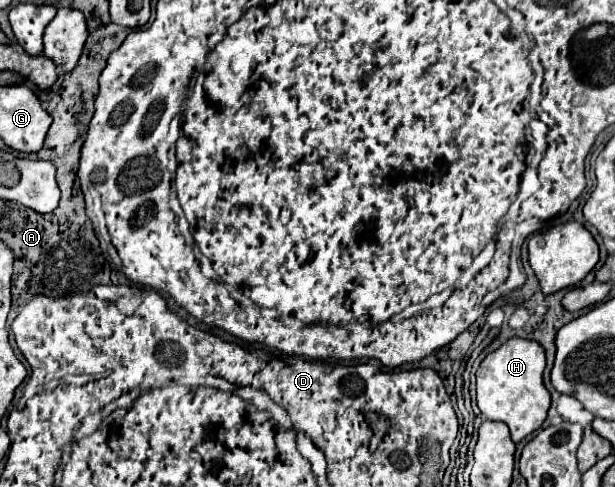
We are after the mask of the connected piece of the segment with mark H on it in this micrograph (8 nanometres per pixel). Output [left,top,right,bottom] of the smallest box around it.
[477,337,551,443]

